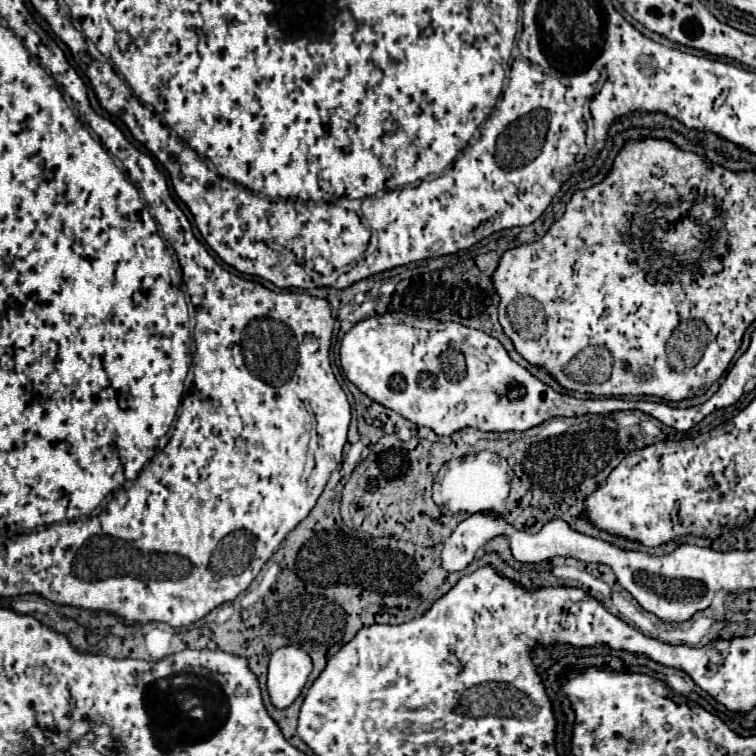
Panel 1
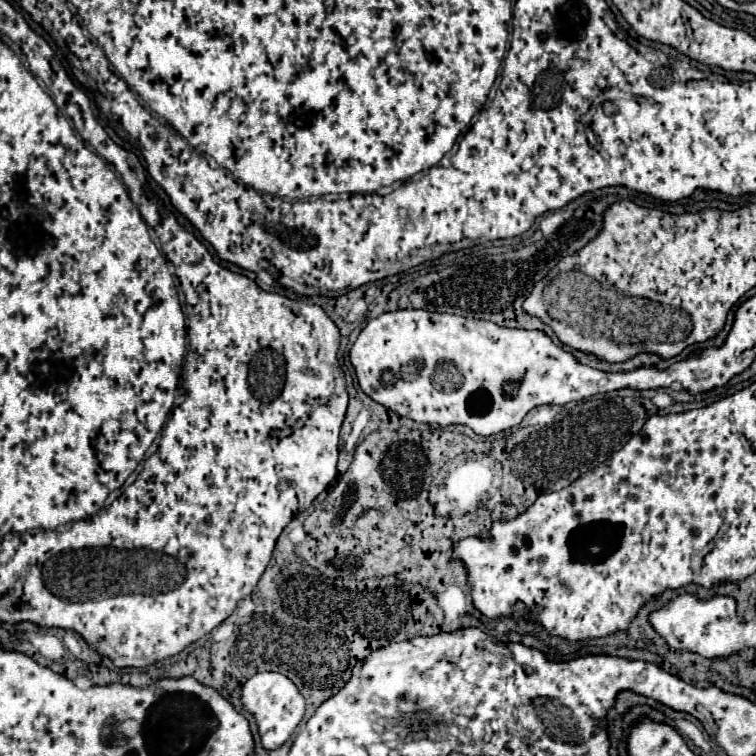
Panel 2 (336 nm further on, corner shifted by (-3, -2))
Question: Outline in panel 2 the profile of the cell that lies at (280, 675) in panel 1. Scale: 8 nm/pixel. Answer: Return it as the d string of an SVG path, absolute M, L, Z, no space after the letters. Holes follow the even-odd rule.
M271 670L251 676L243 684L241 700L243 700L243 706L255 716L255 720L259 724L261 742L267 750L279 748L295 732L297 724L301 722L301 718L305 714L305 698L301 698L301 692L297 690L297 686L293 682L289 682L289 678L285 678L285 674L277 674Z

